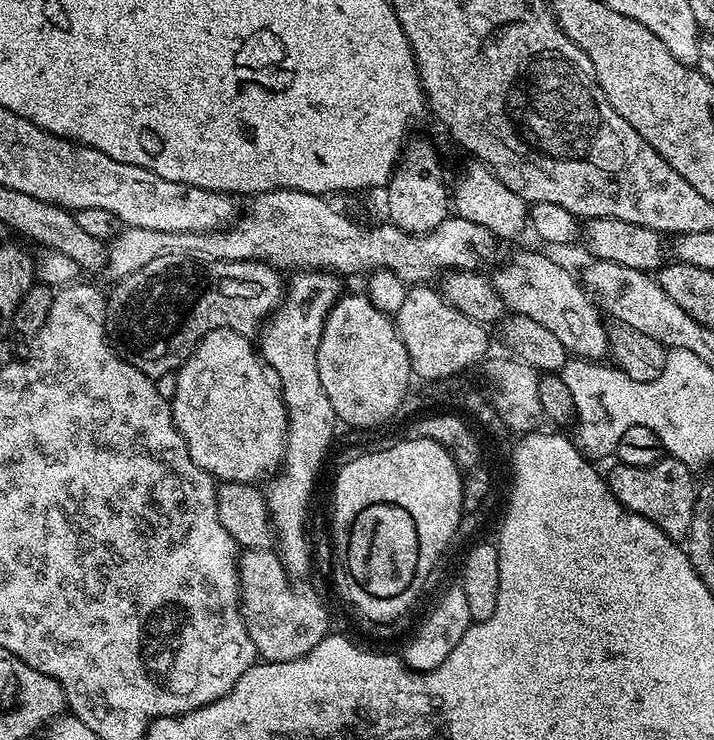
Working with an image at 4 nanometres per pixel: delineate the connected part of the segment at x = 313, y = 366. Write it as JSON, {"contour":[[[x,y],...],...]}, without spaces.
{"contour":[[[300,270],[293,276],[296,277],[292,281],[287,281],[279,308],[258,329],[258,352],[274,376],[276,371],[275,379],[282,385],[284,408],[288,411],[288,443],[284,445],[284,458],[278,471],[267,481],[268,488],[263,489],[263,494],[268,503],[268,515],[272,517],[274,544],[280,560],[289,577],[297,578],[306,575],[312,564],[312,552],[308,549],[308,503],[312,500],[316,471],[323,466],[324,455],[332,444],[332,424],[337,423],[334,406],[330,406],[330,398],[326,398],[326,390],[322,390],[322,381],[318,379],[318,342],[322,342],[324,319],[342,295],[342,280],[336,273],[327,270]]]}

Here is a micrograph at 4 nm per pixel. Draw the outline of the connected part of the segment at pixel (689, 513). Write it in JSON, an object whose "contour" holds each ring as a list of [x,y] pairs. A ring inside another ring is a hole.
{"contour":[[[665,458],[654,462],[654,466],[626,466],[613,463],[613,468],[606,472],[608,488],[618,498],[618,502],[626,510],[654,522],[662,534],[666,534],[671,540],[682,542],[690,530],[690,518],[694,518],[694,506],[698,495],[698,480],[695,480],[693,469],[687,468],[680,460]]]}

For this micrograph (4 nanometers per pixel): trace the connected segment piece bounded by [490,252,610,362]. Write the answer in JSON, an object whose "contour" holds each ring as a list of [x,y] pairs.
{"contour":[[[516,252],[496,273],[491,273],[490,279],[509,313],[534,318],[534,322],[546,326],[573,357],[600,362],[609,355],[610,332],[600,321],[600,309],[583,283],[577,277],[575,280],[558,261],[540,252]]]}

